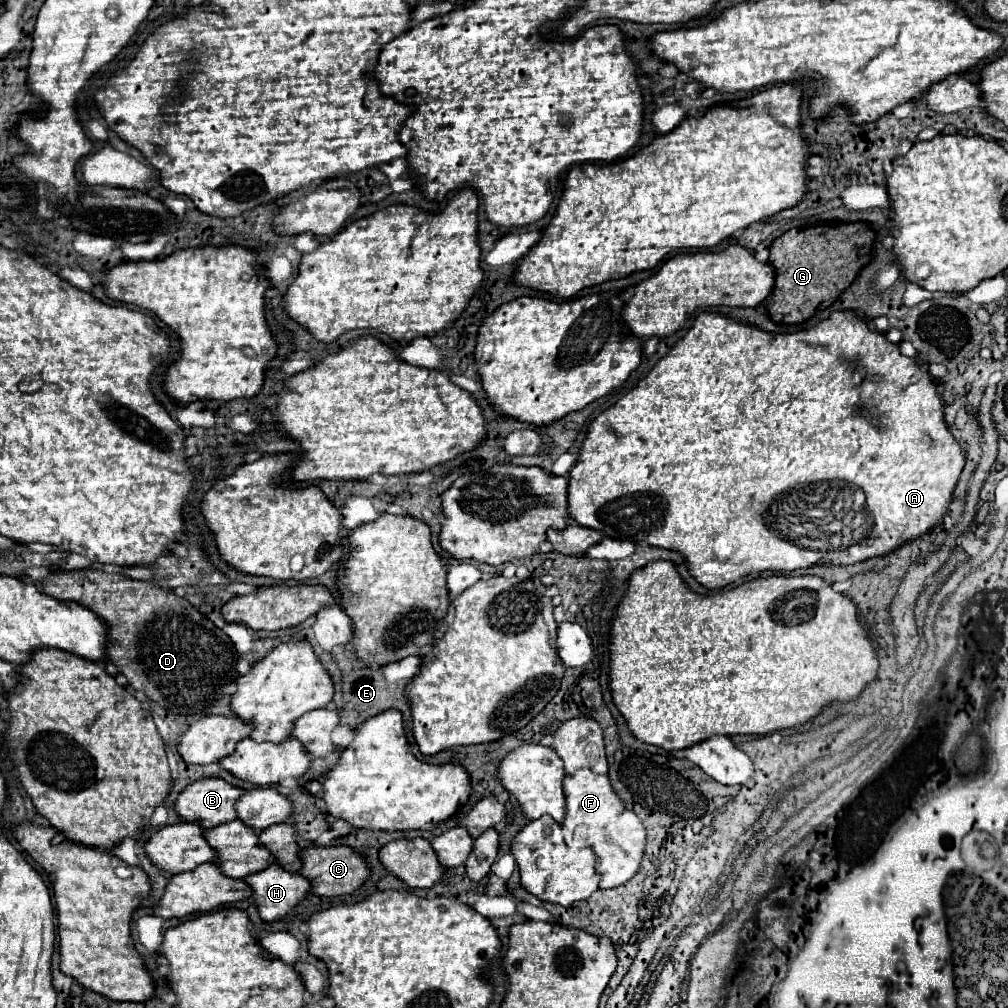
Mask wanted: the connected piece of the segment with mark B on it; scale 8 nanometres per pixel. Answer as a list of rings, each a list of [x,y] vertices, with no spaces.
[[[204,778],[190,784],[176,800],[176,812],[204,828],[214,828],[238,818],[236,802],[246,790],[228,784],[222,778]]]

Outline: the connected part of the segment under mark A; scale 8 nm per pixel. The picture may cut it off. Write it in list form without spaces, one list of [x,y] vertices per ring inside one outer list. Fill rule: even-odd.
[[[852,310],[832,312],[828,320],[790,334],[774,334],[718,312],[702,312],[696,316],[684,338],[678,340],[676,346],[668,352],[668,356],[664,356],[636,388],[632,388],[624,398],[620,398],[612,408],[602,412],[590,424],[580,458],[570,470],[570,516],[580,526],[600,530],[610,538],[648,542],[652,546],[678,550],[688,560],[690,574],[710,590],[724,588],[728,584],[740,582],[746,576],[766,570],[792,572],[816,564],[858,564],[894,552],[902,544],[924,536],[946,518],[950,500],[954,498],[954,488],[966,464],[966,456],[962,444],[948,430],[942,406],[944,404],[938,394],[938,384],[932,374],[922,368],[916,358],[904,356],[898,350],[898,344],[888,342],[884,332],[870,328],[870,320],[858,316]],[[866,382],[876,382],[870,400],[864,400]],[[858,488],[864,492],[866,508],[870,512],[870,516],[860,516],[866,522],[864,532],[860,530],[860,518],[856,512],[852,512],[852,496]]]

